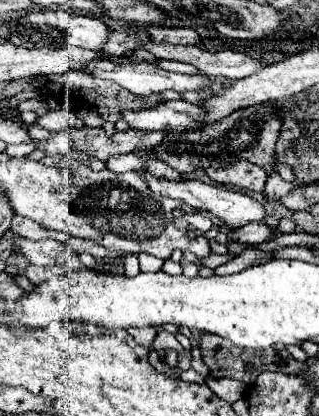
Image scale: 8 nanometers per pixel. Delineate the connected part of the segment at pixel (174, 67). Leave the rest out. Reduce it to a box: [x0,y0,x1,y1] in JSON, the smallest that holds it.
[157,59,199,74]

